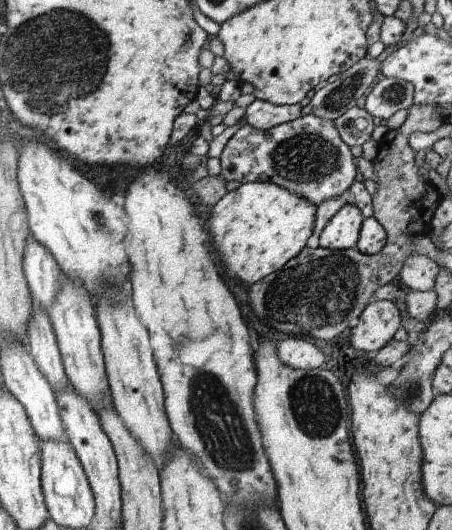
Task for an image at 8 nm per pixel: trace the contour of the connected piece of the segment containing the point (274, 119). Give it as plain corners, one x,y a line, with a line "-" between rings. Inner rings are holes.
255,100
245,112
246,121
254,129
268,130
277,125
294,121
302,115
300,103
290,105
274,105
268,101

